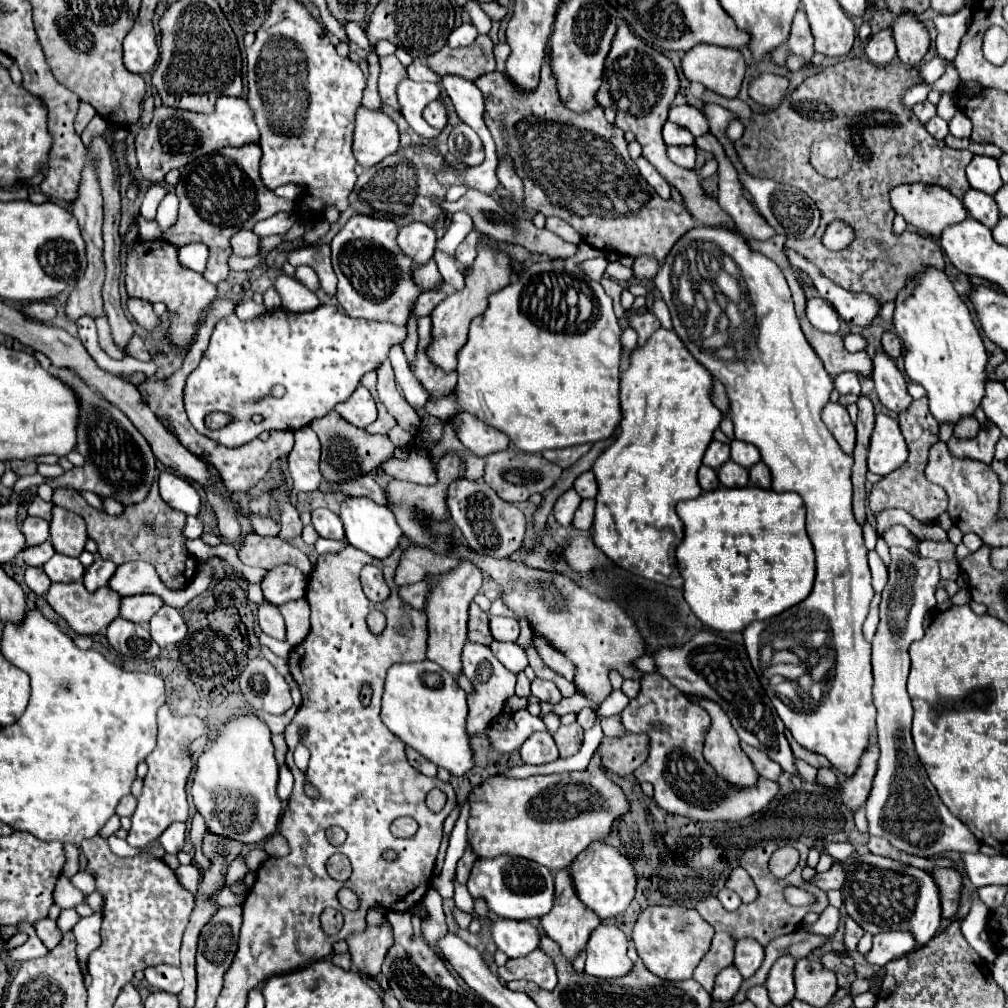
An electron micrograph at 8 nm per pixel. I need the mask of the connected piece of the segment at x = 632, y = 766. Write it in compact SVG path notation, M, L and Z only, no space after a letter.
M646 732L626 734L622 738L602 738L598 746L602 766L616 776L630 776L646 762L648 750L650 738Z

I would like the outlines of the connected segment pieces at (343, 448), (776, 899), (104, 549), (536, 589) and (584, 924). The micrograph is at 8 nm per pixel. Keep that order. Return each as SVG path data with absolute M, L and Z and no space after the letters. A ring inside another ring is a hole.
M330 410L324 418L316 418L310 428L318 434L320 444L322 444L322 460L320 460L320 472L326 482L336 484L344 480L354 480L364 474L370 474L376 470L386 458L392 456L394 446L388 436L382 434L368 434L366 430L360 430L352 426L350 422L344 422L340 414Z
M796 840L792 842L792 846L800 852L800 862L798 862L796 870L794 870L790 876L782 878L782 880L780 880L780 878L774 878L774 874L768 870L768 860L770 860L772 852L778 848L778 844L756 846L756 848L752 848L752 850L748 850L748 852L742 854L740 866L752 876L752 880L754 880L754 884L756 884L756 888L758 888L758 898L756 898L754 902L742 904L736 912L726 912L726 910L720 906L720 902L716 902L716 898L706 898L706 900L698 902L696 910L698 910L700 916L714 928L712 946L710 946L706 958L704 958L704 960L696 966L696 970L694 970L694 980L698 980L708 992L712 992L712 984L714 984L716 974L718 974L722 968L726 968L726 966L732 964L732 936L734 936L734 938L752 936L752 938L758 940L762 946L766 946L766 944L772 942L774 938L786 936L786 934L794 932L794 930L802 924L802 918L804 918L808 912L822 914L822 912L828 908L828 896L826 896L826 892L820 890L820 888L816 888L816 886L812 886L812 884L808 884L808 882L804 882L804 878L802 878L802 868L806 866L806 858L808 858L808 846L804 846L804 844L796 842ZM788 884L794 884L794 886L800 886L800 888L808 888L808 892L812 892L818 902L816 902L814 906L808 906L808 908L794 908L794 906L782 902L782 890L784 890L784 886L788 886Z
M156 470L154 484L148 492L148 498L144 502L124 506L124 512L120 516L110 516L98 508L92 508L90 504L86 504L86 500L78 492L74 492L70 488L56 488L54 496L52 496L52 504L72 510L86 520L88 536L92 540L96 540L98 554L104 560L112 560L114 564L124 564L130 560L150 562L156 568L160 580L170 590L184 590L192 582L192 578L196 576L198 564L196 564L196 558L186 550L186 538L182 534L182 528L186 524L186 514L172 510L160 498L158 477L159 473Z
M452 540L448 556L462 562L470 562L488 574L502 588L502 602L518 616L524 618L532 630L536 630L554 650L564 654L574 666L574 684L586 700L602 704L612 692L608 674L618 670L622 678L642 680L644 672L636 668L636 660L646 654L646 642L638 632L636 622L618 606L598 598L596 594L578 586L572 578L560 572L548 572L540 568L526 566L518 558L488 558L488 554L478 554L476 550Z
M568 868L564 870L558 870L556 876L556 898L554 898L554 906L548 914L544 914L540 918L540 924L542 924L542 930L560 946L560 952L564 958L568 958L570 962L586 950L586 944L588 944L588 938L592 934L592 930L602 922L596 914L592 914L592 910L584 910L584 906L580 906L580 900L576 900L576 894L572 890L572 880L568 878Z

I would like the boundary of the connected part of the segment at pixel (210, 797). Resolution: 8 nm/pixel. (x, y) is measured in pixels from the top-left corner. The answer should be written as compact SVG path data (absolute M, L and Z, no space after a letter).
M252 714L238 716L238 718L232 718L220 730L218 738L212 742L208 752L204 752L198 758L196 776L194 776L194 784L192 784L192 798L194 798L198 812L202 812L202 816L206 818L208 830L212 830L214 834L220 834L224 838L240 840L244 844L258 844L258 842L270 838L272 834L276 834L276 830L278 830L282 800L278 798L276 784L278 784L278 764L274 758L274 746L270 742L268 726Z

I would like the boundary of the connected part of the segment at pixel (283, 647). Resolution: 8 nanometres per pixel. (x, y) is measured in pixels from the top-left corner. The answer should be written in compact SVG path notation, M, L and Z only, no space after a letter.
M261 633L259 636L259 641L262 645L267 646L272 652L277 656L288 659L292 651L292 646L286 641L278 641L264 633Z

